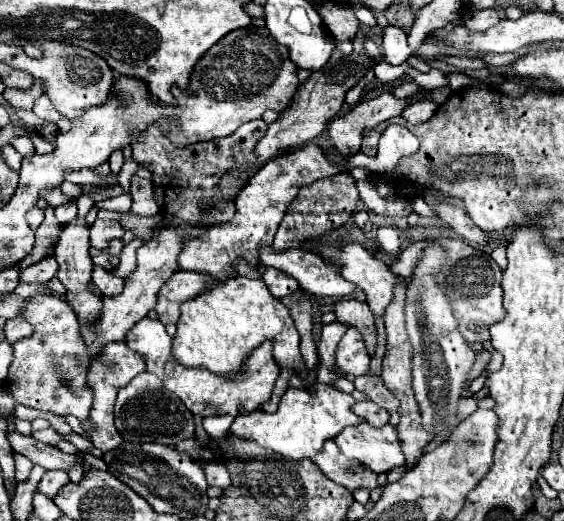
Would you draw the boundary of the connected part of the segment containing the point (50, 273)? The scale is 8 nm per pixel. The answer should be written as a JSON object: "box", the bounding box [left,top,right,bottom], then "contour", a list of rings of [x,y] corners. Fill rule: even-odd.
{"box":[20,257,58,283],"contour":[[[48,257],[36,265],[20,271],[20,283],[48,283],[58,271],[58,263],[54,257]]]}

